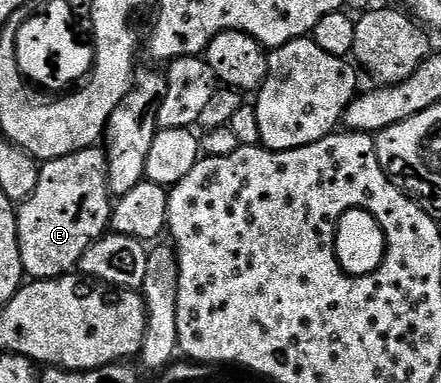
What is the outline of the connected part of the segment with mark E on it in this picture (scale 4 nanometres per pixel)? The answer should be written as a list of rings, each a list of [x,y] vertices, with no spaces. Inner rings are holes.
[[[97,145],[40,166],[36,192],[17,207],[18,243],[23,271],[31,279],[61,278],[77,267],[84,252],[107,233],[112,209],[105,149]]]

